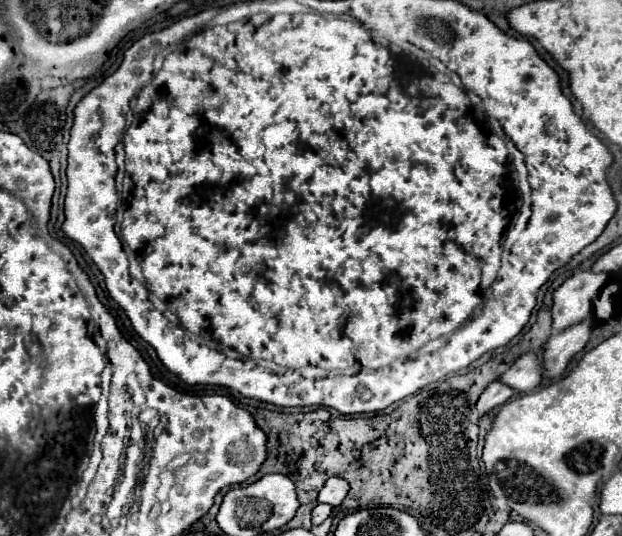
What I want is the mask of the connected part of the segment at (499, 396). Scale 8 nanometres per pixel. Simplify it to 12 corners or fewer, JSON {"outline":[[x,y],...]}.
{"outline":[[492,381],[480,395],[476,409],[484,417],[512,397],[500,381]]}

